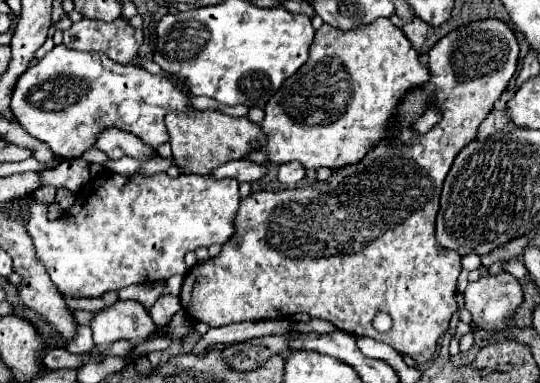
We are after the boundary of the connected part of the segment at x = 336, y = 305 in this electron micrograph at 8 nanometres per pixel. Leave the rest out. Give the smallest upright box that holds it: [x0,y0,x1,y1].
[181,18,519,366]

